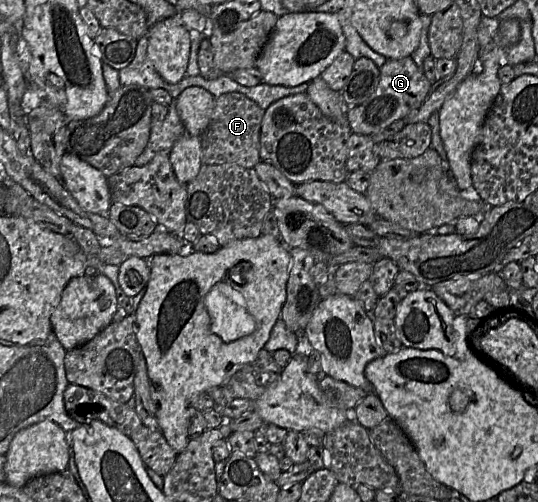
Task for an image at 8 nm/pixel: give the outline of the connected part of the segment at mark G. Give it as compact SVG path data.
M411 56L401 59L387 59L380 68L380 80L375 92L362 103L349 106L348 125L352 133L372 136L393 122L404 119L420 106L428 95L432 83L426 78L422 67L418 67Z

